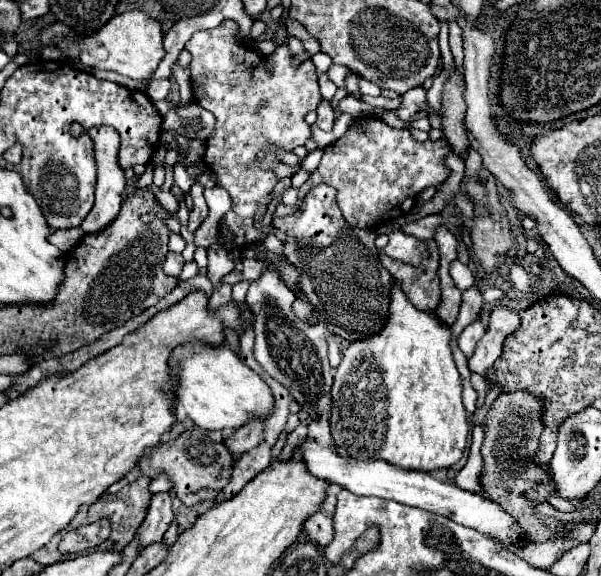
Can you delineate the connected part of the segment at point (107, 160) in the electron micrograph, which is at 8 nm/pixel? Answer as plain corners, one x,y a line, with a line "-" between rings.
91,127
89,137
93,139
95,145
95,163
97,163
97,189
95,189
95,205
91,209
91,213
85,217
85,221
81,223
81,229
85,233
95,233
101,231
103,227
107,227
119,213
121,209
121,201
123,201
123,189
125,189
125,175
123,169
119,167
117,161
117,149
119,149
119,135
111,129
111,127
101,127
101,135
99,135
99,127

